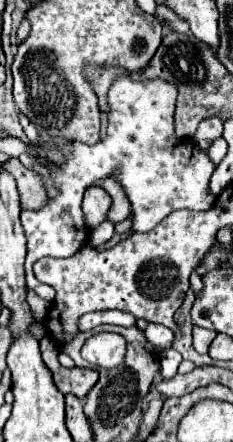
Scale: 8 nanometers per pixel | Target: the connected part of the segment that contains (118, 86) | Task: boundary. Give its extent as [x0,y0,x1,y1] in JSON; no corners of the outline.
[22,77,216,301]

